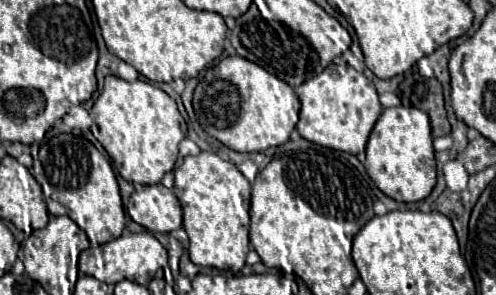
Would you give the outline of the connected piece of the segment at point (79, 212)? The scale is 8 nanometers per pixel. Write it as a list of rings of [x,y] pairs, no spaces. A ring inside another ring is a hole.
[[[63,133],[43,141],[31,173],[43,189],[49,213],[67,215],[69,219],[73,219],[87,233],[93,245],[109,243],[123,233],[125,211],[119,195],[117,177],[109,159],[99,153],[97,147],[85,137]]]

